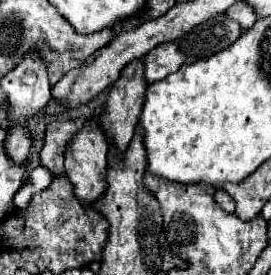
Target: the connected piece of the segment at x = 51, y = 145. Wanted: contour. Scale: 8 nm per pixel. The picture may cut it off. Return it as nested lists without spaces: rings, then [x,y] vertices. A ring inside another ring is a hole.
[[[86,119],[76,121],[52,121],[46,127],[46,139],[44,147],[40,151],[40,163],[54,171],[56,175],[64,173],[64,151],[68,149],[68,143],[74,139],[74,135],[82,129]]]

